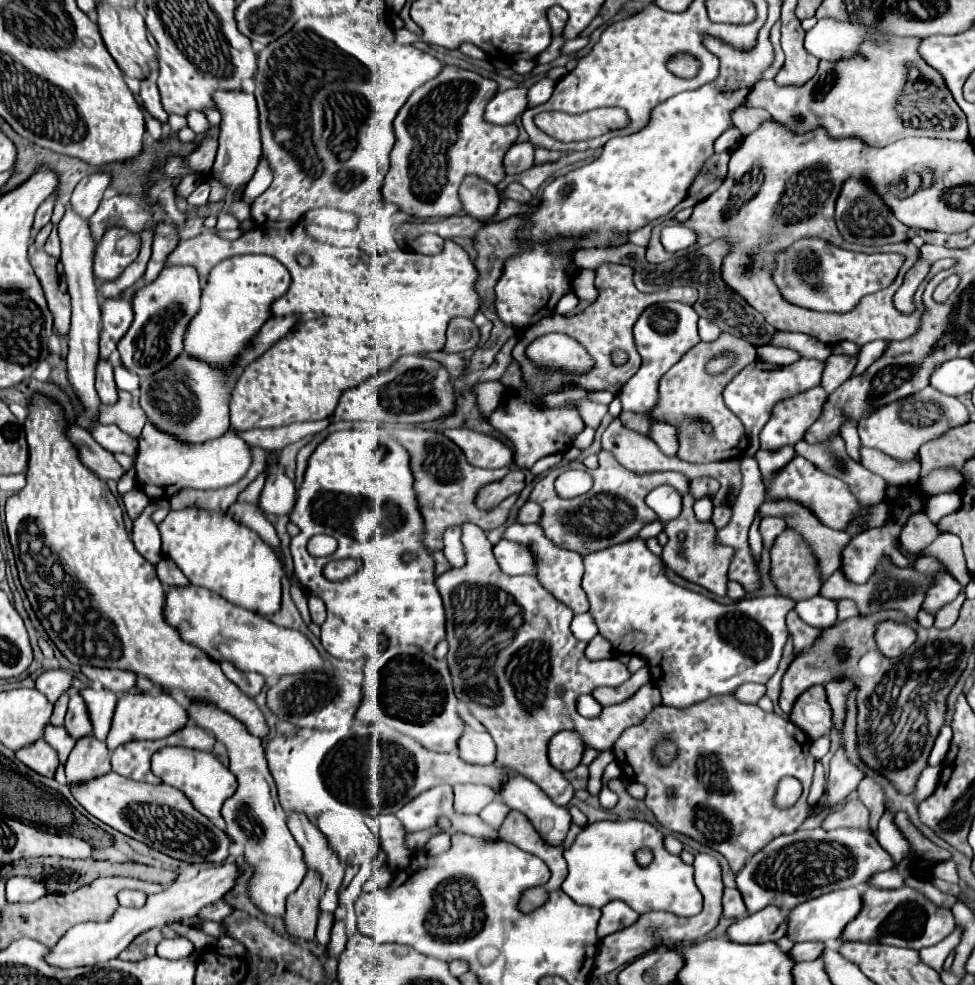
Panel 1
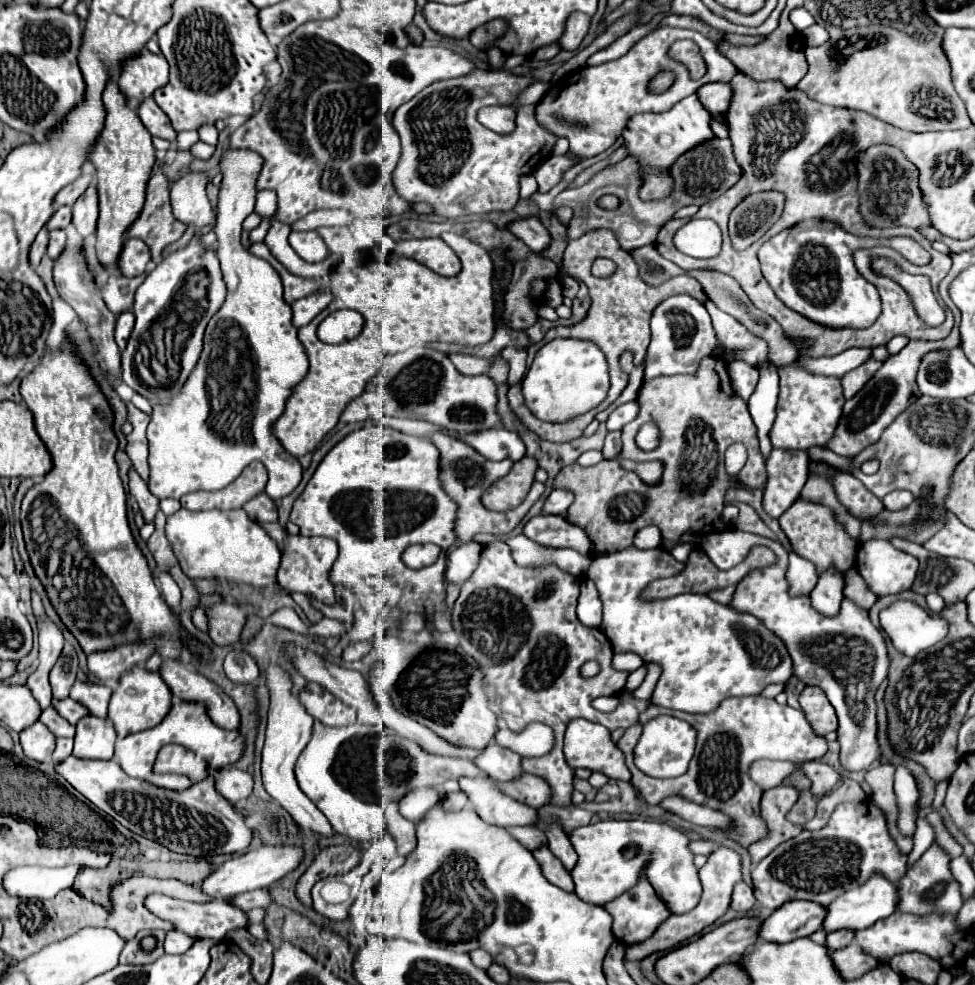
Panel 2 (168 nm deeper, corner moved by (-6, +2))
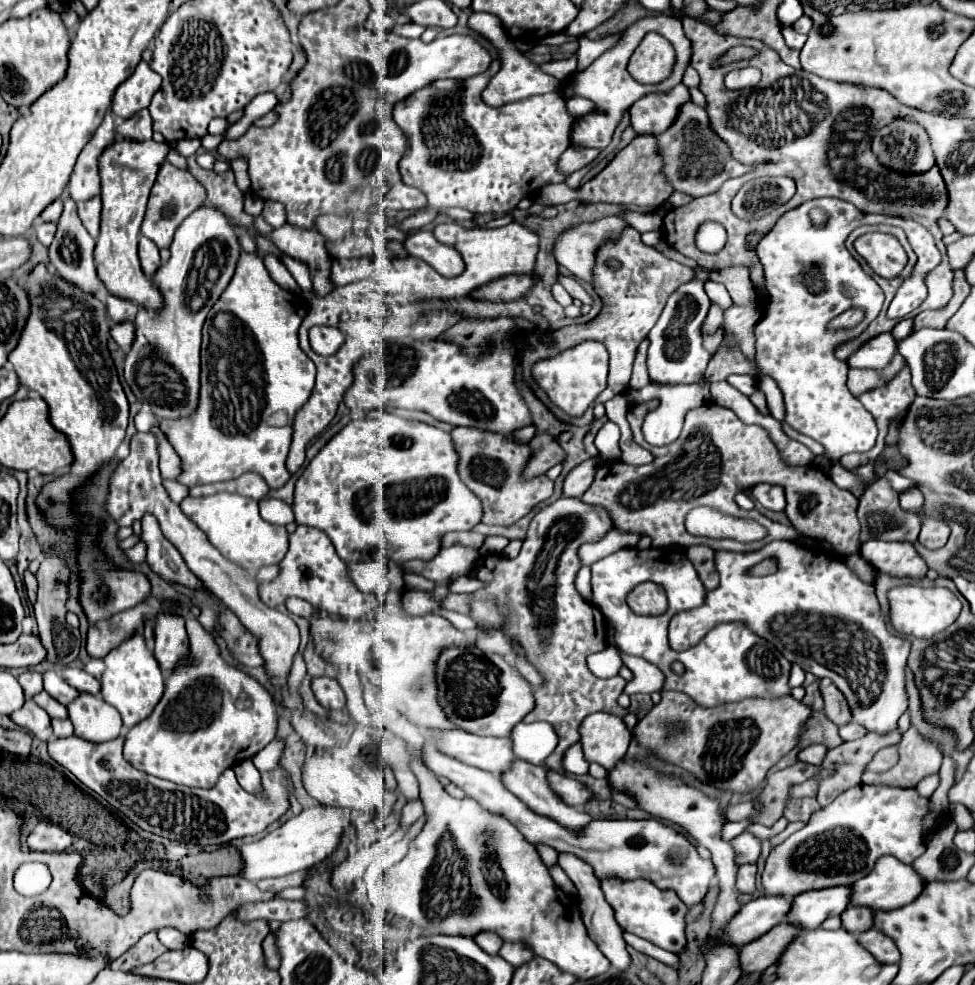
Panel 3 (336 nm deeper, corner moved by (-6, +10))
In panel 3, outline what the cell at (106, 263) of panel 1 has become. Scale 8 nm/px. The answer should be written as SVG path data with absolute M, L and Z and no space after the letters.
M140 236L138 242L138 256L140 256L140 264L142 270L148 278L152 278L152 272L160 266L160 254L158 254L158 246L154 246L150 240L146 240L144 236Z

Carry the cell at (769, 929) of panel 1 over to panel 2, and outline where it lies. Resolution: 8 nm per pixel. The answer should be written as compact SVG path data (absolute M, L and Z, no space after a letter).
M790 900L762 922L760 938L766 942L784 944L802 936L810 936L822 928L824 918L826 906L808 900Z

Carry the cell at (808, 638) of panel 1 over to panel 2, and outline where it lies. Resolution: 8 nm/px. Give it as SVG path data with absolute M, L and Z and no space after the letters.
M730 528L724 534L706 534L700 540L700 548L720 570L730 570L738 566L754 546L768 546L776 556L778 564L764 570L756 570L746 576L732 596L728 606L742 614L754 614L762 624L774 632L784 644L794 664L794 674L804 682L818 686L826 692L830 704L838 714L838 742L840 742L840 762L846 770L866 770L872 762L880 758L878 744L878 720L876 720L876 690L886 680L890 668L890 656L884 636L872 624L868 610L860 608L856 602L844 596L840 612L836 616L822 616L810 604L810 596L790 596L786 582L788 552L774 540L748 534Z

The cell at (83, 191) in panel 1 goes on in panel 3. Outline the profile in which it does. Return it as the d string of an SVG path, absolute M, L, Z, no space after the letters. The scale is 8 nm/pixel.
M100 196L78 202L78 216L82 220L82 226L88 230L88 234L94 240L98 238L98 228L100 228L100 208L102 208Z

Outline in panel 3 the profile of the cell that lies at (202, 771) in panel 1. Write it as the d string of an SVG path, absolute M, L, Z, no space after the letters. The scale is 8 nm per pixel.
M242 760L232 770L236 774L238 784L244 790L248 790L248 792L258 792L260 790L260 772L254 768L252 760Z

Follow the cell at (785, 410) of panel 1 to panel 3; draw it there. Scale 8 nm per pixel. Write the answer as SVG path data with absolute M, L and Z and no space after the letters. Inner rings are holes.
M816 198L816 200L808 200L806 204L798 206L796 210L786 212L776 226L770 230L768 236L764 236L764 240L758 244L758 256L762 260L764 266L764 274L766 274L766 306L764 306L764 316L758 320L756 324L756 366L752 366L740 352L740 344L736 336L728 336L726 342L720 344L720 348L716 350L716 354L710 358L704 378L708 382L718 382L718 380L726 380L728 374L756 374L758 370L772 376L778 384L778 388L784 394L784 402L786 402L786 422L788 426L792 426L794 430L798 430L800 434L806 434L814 440L818 440L824 448L826 448L826 456L828 460L836 462L840 460L844 454L848 452L866 452L874 446L876 442L876 424L874 418L870 416L870 412L866 412L862 408L862 404L848 392L846 388L846 372L848 372L848 364L842 360L834 358L834 348L838 344L842 344L842 340L850 340L854 336L858 336L880 312L882 308L882 288L860 268L860 264L854 260L854 256L848 252L848 248L844 246L848 234L862 226L862 224L892 224L892 226L900 226L904 230L908 230L908 242L912 246L912 250L916 252L917 263L913 269L910 278L906 278L902 282L902 286L898 288L894 300L890 302L890 318L904 318L910 312L914 312L927 297L928 290L925 285L925 277L932 268L936 268L940 264L940 252L934 244L932 234L920 226L914 220L904 220L904 218L892 218L892 216L874 216L874 214L862 214L858 208L854 208L850 202L842 202L838 198ZM812 208L828 208L828 222L824 226L814 226L810 220L810 210ZM850 308L858 308L864 310L864 320L848 330L830 330L828 324L842 312L850 310Z

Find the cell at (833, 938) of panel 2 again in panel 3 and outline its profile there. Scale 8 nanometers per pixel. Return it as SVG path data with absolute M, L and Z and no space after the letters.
M846 908L842 912L842 928L850 934L860 934L872 928L872 914L870 908Z

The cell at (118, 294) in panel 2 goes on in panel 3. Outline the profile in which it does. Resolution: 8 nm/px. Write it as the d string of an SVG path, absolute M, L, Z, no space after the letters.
M108 294L108 296L106 296L106 306L108 306L108 312L110 312L110 316L112 316L114 322L134 320L134 316L136 316L136 312L138 312L136 302L126 300L126 298L118 298L118 296L114 296L114 294Z

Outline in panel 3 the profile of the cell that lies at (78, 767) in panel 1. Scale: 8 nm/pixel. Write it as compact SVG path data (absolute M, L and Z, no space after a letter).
M80 694L68 704L74 736L92 744L104 744L122 734L122 718L116 708L106 704L100 696Z

